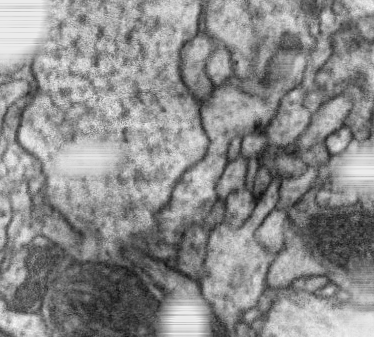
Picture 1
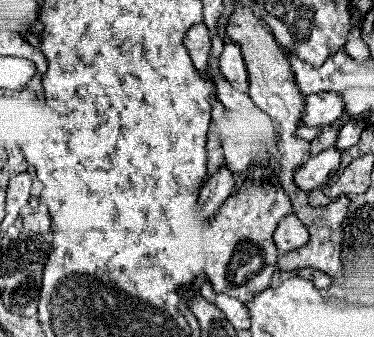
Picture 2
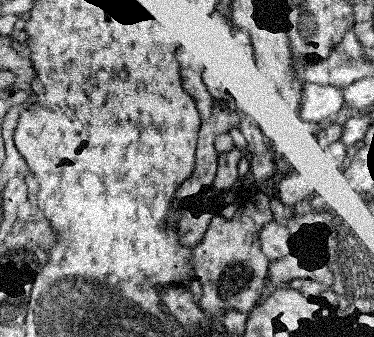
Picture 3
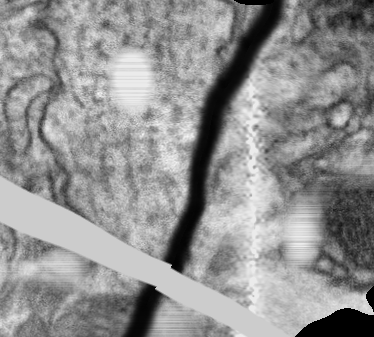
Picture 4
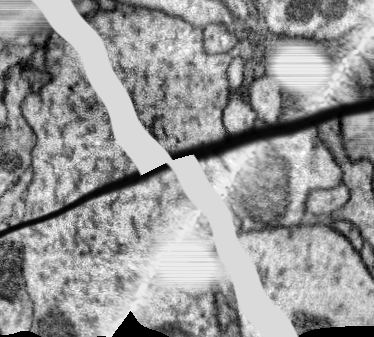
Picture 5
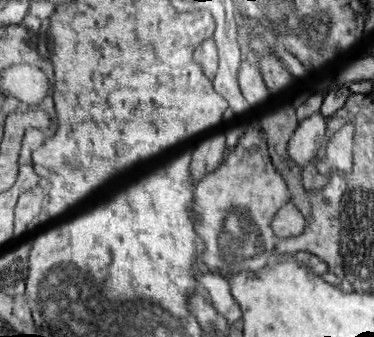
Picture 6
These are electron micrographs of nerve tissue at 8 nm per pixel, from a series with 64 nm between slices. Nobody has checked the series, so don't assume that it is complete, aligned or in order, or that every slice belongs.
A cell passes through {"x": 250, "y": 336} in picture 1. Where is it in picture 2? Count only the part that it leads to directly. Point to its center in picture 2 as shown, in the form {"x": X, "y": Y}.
{"x": 244, "y": 336}

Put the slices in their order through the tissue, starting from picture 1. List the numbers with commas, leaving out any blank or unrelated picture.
1, 4, 3, 2, 6, 5

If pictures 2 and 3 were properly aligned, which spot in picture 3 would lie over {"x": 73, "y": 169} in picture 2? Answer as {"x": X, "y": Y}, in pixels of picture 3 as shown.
{"x": 70, "y": 172}

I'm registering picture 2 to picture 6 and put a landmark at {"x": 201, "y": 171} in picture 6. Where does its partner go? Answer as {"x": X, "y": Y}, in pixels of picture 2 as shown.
{"x": 214, "y": 192}

